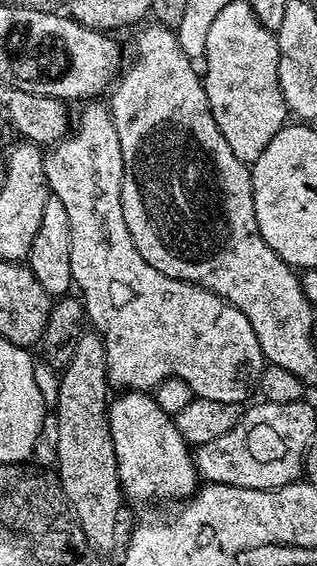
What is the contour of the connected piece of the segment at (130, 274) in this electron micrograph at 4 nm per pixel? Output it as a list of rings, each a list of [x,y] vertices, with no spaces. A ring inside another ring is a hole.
[[[92,99],[87,102],[88,105],[80,113],[80,118],[75,118],[74,131],[69,132],[63,141],[57,141],[45,152],[44,166],[46,167],[46,179],[48,180],[48,188],[51,196],[62,199],[62,203],[66,206],[66,212],[70,215],[70,255],[72,256],[72,280],[75,288],[78,290],[79,296],[82,298],[84,312],[87,320],[94,324],[95,332],[100,334],[104,341],[106,353],[106,367],[108,368],[108,379],[113,386],[117,385],[120,391],[152,391],[157,385],[161,385],[166,379],[171,377],[181,377],[184,382],[191,387],[193,394],[197,397],[205,397],[206,399],[214,399],[223,405],[239,406],[240,401],[247,402],[248,396],[254,393],[254,390],[260,384],[260,377],[264,374],[266,362],[262,355],[262,347],[258,347],[258,335],[254,335],[254,327],[250,327],[250,319],[246,319],[246,315],[242,315],[242,311],[238,311],[238,307],[234,307],[229,301],[223,301],[218,295],[211,293],[209,289],[203,289],[200,285],[191,285],[189,281],[179,281],[178,279],[170,279],[166,275],[162,275],[162,271],[154,271],[154,267],[150,267],[150,263],[146,263],[146,259],[142,259],[142,255],[138,255],[138,247],[134,247],[134,243],[130,239],[130,231],[126,231],[126,219],[122,219],[122,147],[118,143],[118,131],[114,131],[114,123],[112,122],[112,110],[107,104],[103,105],[103,100]],[[112,297],[132,297],[129,301],[124,301],[121,305],[116,305],[116,301]]]

